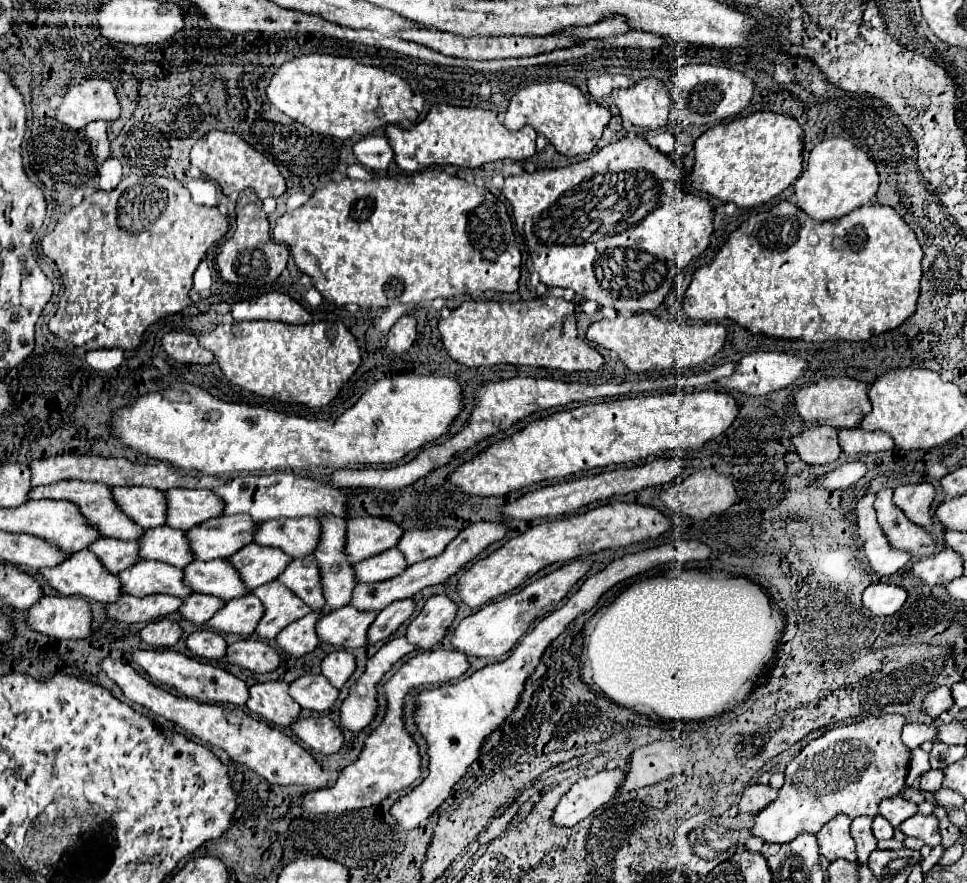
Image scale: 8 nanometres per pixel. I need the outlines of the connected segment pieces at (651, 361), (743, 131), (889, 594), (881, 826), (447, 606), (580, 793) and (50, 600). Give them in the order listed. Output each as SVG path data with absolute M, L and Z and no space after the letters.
M642 312L634 316L618 316L616 320L598 320L590 324L586 338L616 352L632 372L660 372L666 368L688 368L712 358L724 346L726 328L722 324L684 326L678 322L662 322L654 314Z
M756 112L746 118L736 118L728 124L716 124L706 130L694 142L694 168L692 168L692 186L698 192L712 194L722 202L734 202L740 208L750 208L762 202L772 200L776 194L786 190L802 172L802 128L800 124L786 114Z
M886 582L870 584L862 596L864 606L876 616L890 616L898 612L904 606L906 598L908 598L908 592L902 586L886 584Z
M880 814L872 820L872 832L874 832L874 836L876 836L878 840L882 840L882 838L892 838L892 836L894 836L894 828L892 828L890 822L888 822L884 816L880 816Z
M438 594L426 600L422 612L410 622L406 638L422 650L434 648L454 622L458 606L446 594Z
M602 770L590 778L580 778L556 804L552 824L570 828L610 802L624 780L622 770Z
M42 596L36 606L28 610L28 624L32 630L52 638L88 638L92 624L92 608L80 596Z

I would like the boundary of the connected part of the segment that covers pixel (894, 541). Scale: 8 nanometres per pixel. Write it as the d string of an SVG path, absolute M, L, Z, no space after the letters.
M890 488L880 490L878 498L874 502L874 508L878 514L878 524L886 532L890 544L896 550L910 552L916 560L934 554L936 542L932 538L932 534L926 532L922 526L916 526L914 522L910 522L904 516L904 512L900 512L900 508L894 506L892 494L894 494L894 490L890 490Z

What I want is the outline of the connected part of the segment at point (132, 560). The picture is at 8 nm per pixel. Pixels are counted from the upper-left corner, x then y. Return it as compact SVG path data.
M100 538L88 550L92 550L112 574L120 574L120 570L128 570L128 566L140 562L140 542L136 540Z

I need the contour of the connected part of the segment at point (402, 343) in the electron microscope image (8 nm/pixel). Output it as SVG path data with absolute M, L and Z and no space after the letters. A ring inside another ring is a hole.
M402 316L388 334L388 348L396 354L406 352L416 340L416 320L412 316Z

